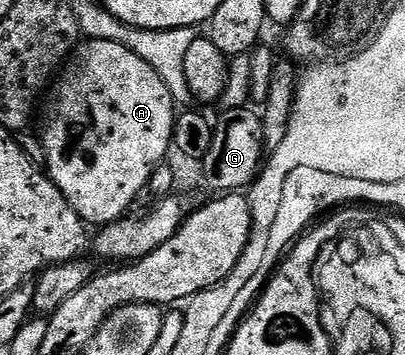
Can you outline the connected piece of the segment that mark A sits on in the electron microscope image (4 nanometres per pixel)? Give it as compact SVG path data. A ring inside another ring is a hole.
M109 40L80 41L79 45L75 48L74 54L71 55L66 65L62 67L61 73L58 75L50 94L46 99L46 102L48 101L47 111L43 114L43 134L41 133L46 173L49 175L51 181L54 182L55 187L67 197L67 202L79 213L79 217L83 219L84 223L90 224L92 227L95 225L95 228L102 228L107 223L115 222L118 218L124 217L130 211L127 209L138 200L139 193L142 195L146 191L147 184L150 177L153 176L156 167L166 159L163 157L166 156L167 149L169 151L172 149L175 136L177 103L172 98L165 80L161 80L161 76L157 76L157 72L153 72L153 68L149 68L149 64L145 64L145 60L141 60L141 56L137 56L129 48L125 48L121 44L110 42Z

